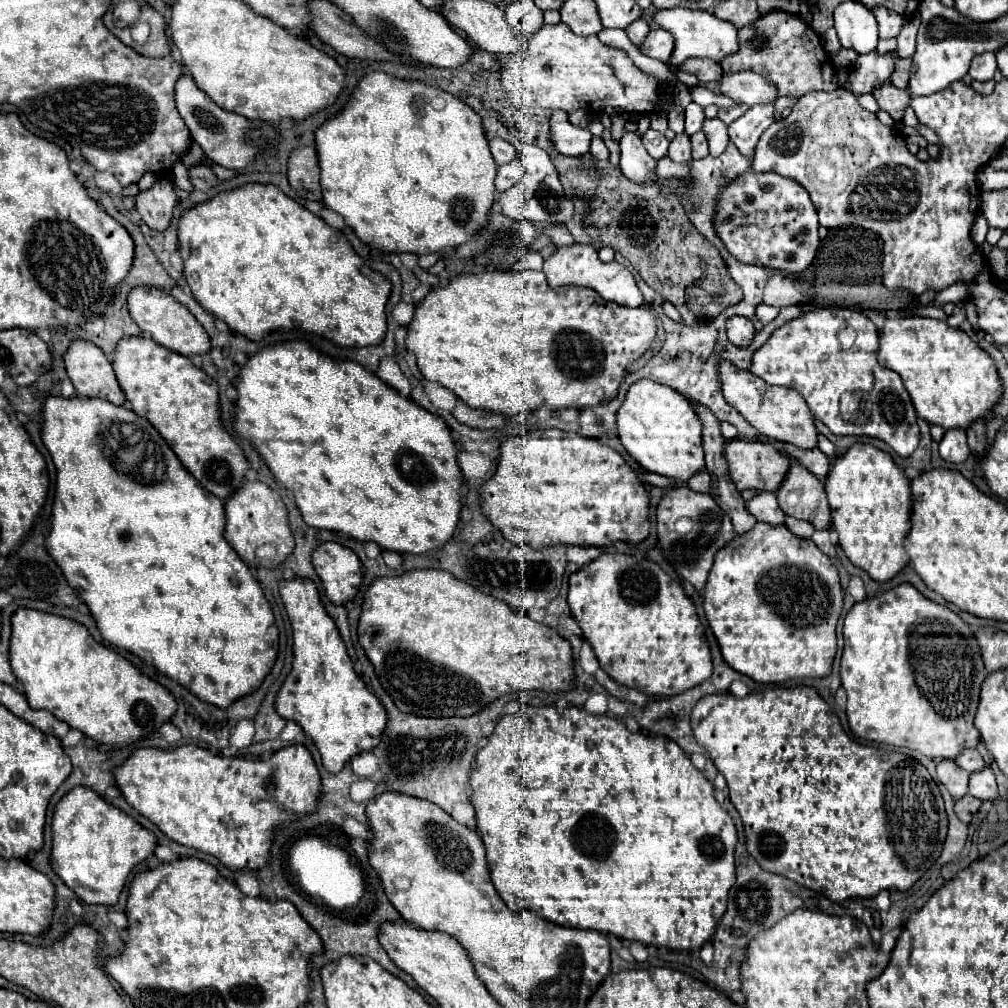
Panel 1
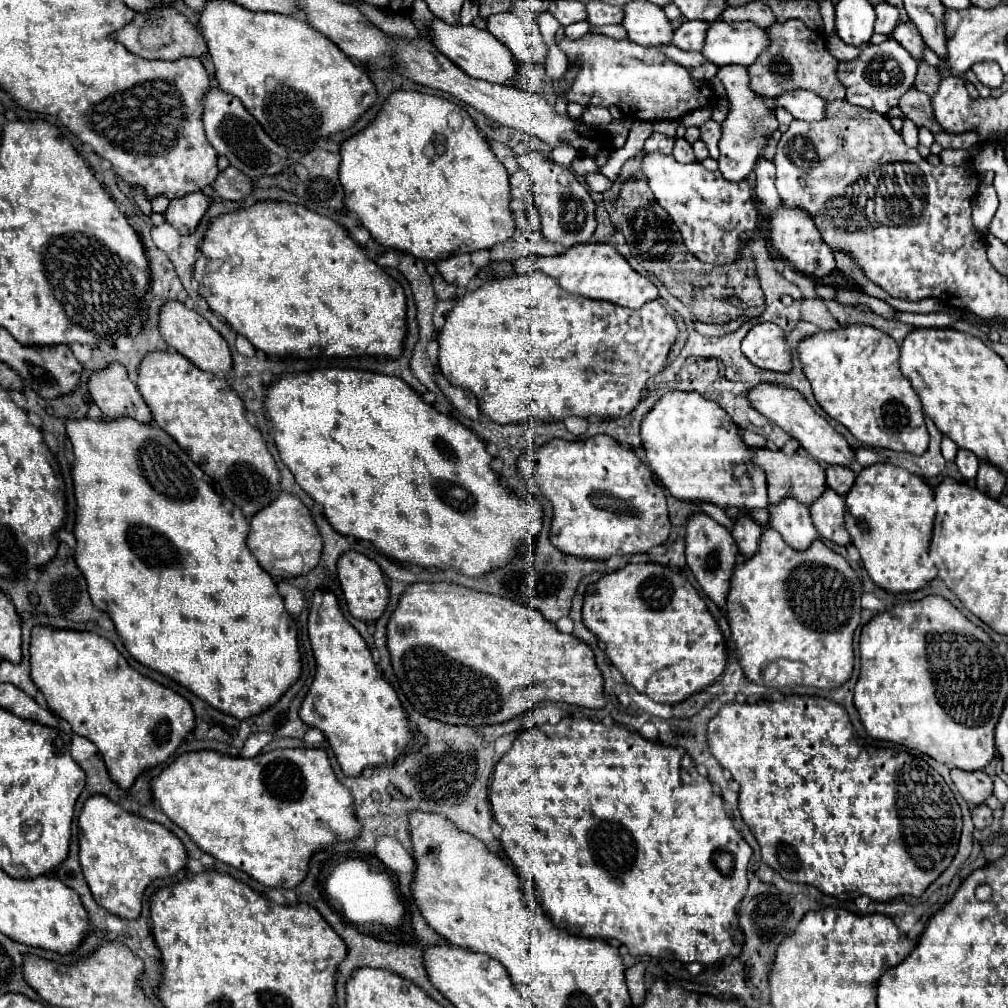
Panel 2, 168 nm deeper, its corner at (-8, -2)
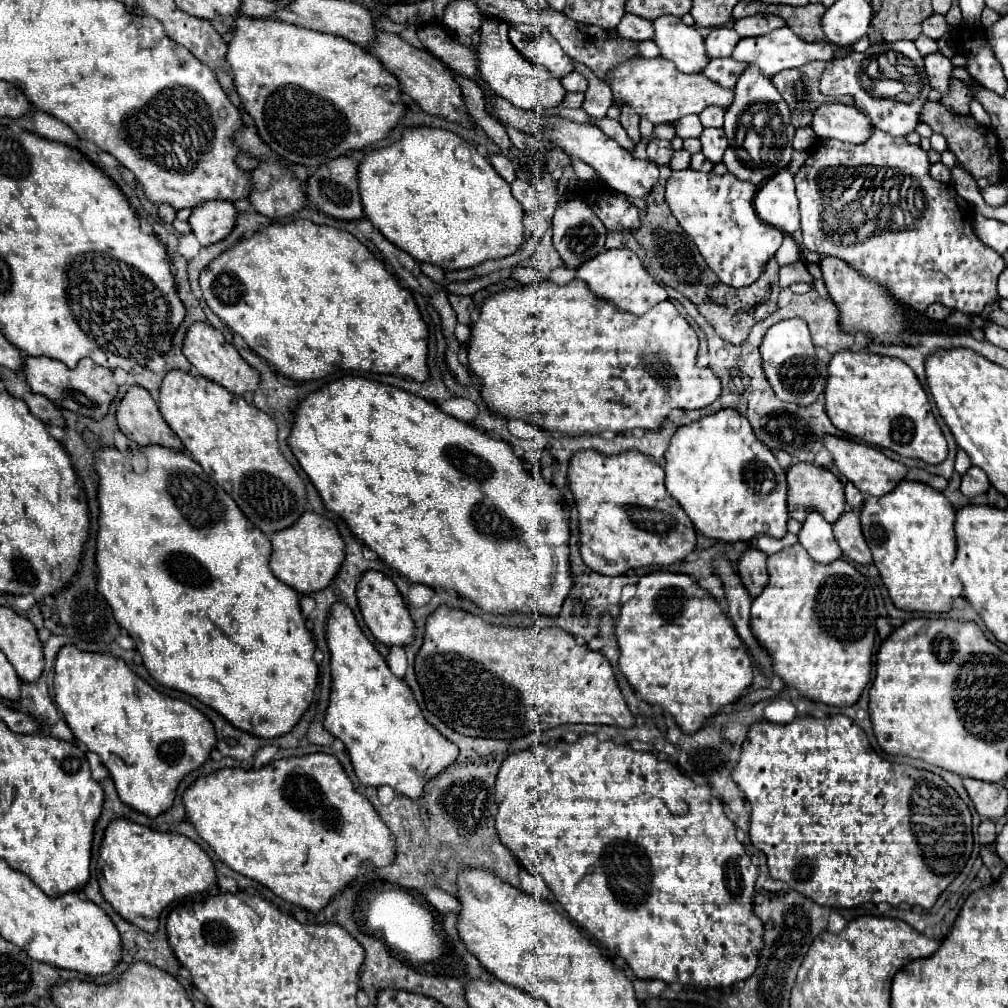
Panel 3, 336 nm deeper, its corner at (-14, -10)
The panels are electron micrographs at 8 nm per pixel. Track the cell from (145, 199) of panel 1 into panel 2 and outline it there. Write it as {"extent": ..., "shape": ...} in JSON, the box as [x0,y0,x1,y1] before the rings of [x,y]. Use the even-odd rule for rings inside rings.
{"extent":[164,192,212,234],"shape":[[[192,192],[184,198],[172,200],[164,216],[176,230],[180,230],[180,234],[192,234],[200,224],[202,216],[206,214],[210,202],[212,200],[206,194]]]}

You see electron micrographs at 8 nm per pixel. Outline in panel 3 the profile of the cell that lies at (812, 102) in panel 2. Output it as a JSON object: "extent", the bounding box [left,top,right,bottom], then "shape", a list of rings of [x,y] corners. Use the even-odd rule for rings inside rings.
{"extent":[812,104,872,142],"shape":[[[820,104],[812,114],[812,130],[820,138],[864,142],[872,124],[860,110],[844,104]]]}

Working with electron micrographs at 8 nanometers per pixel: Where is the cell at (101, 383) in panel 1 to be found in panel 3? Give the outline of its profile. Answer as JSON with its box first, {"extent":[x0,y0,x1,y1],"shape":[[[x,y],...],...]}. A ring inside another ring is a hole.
{"extent":[116,386,182,450],"shape":[[[132,386],[116,408],[118,428],[138,446],[160,444],[166,448],[182,450],[180,438],[160,416],[158,404],[152,400],[148,390]]]}

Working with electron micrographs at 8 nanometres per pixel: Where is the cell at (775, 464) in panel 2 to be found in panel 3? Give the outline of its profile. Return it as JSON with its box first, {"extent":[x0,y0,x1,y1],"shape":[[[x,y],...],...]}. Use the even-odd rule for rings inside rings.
{"extent":[786,462,846,524],"shape":[[[798,462],[786,468],[786,478],[788,478],[788,514],[790,518],[802,522],[804,514],[808,514],[808,510],[814,510],[814,512],[820,512],[822,518],[832,524],[846,510],[844,484],[830,470],[816,466],[816,464]]]}

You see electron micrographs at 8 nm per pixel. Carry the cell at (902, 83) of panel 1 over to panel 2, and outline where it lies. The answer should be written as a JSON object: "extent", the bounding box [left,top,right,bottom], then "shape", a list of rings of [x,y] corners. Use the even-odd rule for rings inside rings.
{"extent":[914,62,942,96],"shape":[[[926,62],[918,64],[918,74],[916,74],[916,82],[914,82],[916,90],[926,92],[928,96],[934,96],[938,92],[940,80],[942,80],[942,74],[938,74],[938,68],[928,66]]]}

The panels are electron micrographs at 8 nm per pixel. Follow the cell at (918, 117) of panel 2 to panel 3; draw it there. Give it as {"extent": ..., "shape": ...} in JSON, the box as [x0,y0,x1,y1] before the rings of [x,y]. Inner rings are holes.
{"extent":[920,100,1002,182],"shape":[[[928,100],[920,112],[920,122],[928,124],[934,132],[942,134],[948,142],[948,148],[956,154],[958,166],[966,168],[974,178],[992,178],[992,182],[1002,182],[1002,156],[1000,156],[1000,140],[994,130],[988,126],[980,126],[972,116],[960,116],[946,110],[938,100]]]}

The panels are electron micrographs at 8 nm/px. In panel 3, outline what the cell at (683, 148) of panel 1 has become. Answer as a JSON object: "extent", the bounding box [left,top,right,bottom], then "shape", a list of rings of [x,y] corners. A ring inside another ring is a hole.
{"extent":[670,150,692,170],"shape":[[[678,150],[678,152],[674,152],[674,156],[670,160],[670,168],[672,170],[684,170],[690,166],[690,160],[692,160],[692,156],[686,150]]]}

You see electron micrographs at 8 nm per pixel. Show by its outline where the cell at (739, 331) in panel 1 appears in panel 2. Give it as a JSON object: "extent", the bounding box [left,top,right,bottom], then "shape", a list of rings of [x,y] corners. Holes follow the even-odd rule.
{"extent":[742,322,792,374],"shape":[[[760,322],[746,334],[742,352],[762,370],[774,370],[782,374],[792,372],[792,352],[786,346],[786,334],[780,326],[770,322]]]}

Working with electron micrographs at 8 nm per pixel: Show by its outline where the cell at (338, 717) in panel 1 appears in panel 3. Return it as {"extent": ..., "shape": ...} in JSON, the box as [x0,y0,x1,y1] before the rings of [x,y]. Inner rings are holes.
{"extent":[324,602,458,798],"shape":[[[336,602],[330,610],[326,626],[326,644],[330,650],[332,686],[330,686],[328,708],[324,714],[324,730],[328,730],[334,738],[344,742],[360,784],[364,786],[386,784],[408,798],[420,798],[424,782],[428,778],[434,778],[440,770],[444,770],[450,762],[456,760],[458,754],[456,746],[424,720],[410,688],[390,672],[386,660],[378,654],[378,650],[360,630],[352,610],[342,602]]]}

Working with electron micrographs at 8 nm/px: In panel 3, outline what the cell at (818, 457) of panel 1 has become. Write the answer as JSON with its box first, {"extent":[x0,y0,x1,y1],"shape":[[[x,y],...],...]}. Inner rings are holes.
{"extent":[846,482,864,510],"shape":[[[850,482],[846,484],[846,502],[848,502],[848,506],[852,508],[852,510],[860,510],[860,506],[864,504],[864,496],[862,496],[862,492],[860,490],[856,490],[856,486],[852,486]]]}

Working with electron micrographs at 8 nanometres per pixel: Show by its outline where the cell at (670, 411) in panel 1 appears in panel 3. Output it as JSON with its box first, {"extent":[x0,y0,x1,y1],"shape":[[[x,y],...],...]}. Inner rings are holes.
{"extent":[664,408,786,542],"shape":[[[732,408],[718,410],[692,424],[676,428],[664,454],[666,488],[694,522],[694,528],[724,542],[750,542],[758,534],[782,538],[786,534],[786,478],[784,468],[778,466],[772,450],[758,442],[750,422]]]}

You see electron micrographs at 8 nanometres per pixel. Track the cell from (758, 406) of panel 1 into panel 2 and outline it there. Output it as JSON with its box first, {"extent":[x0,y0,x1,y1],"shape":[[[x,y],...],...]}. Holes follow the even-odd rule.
{"extent":[748,384,856,468],"shape":[[[762,384],[762,386],[754,388],[754,390],[750,390],[748,398],[750,398],[750,404],[758,412],[762,412],[766,418],[774,420],[780,428],[790,432],[802,444],[802,448],[812,458],[816,458],[818,462],[834,464],[834,466],[846,466],[846,468],[854,466],[854,450],[856,448],[850,446],[846,442],[846,438],[828,424],[828,420],[818,416],[812,410],[812,406],[802,398],[802,394],[798,390],[790,390],[786,386],[776,386],[776,384]]]}

